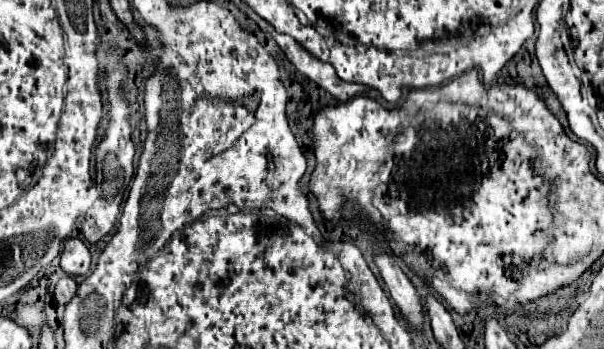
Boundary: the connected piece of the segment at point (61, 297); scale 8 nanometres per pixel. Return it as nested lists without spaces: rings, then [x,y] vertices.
[[[64,276],[60,278],[60,282],[56,284],[56,290],[54,290],[54,298],[56,302],[60,304],[68,304],[72,300],[72,296],[76,294],[76,282],[72,276]]]

